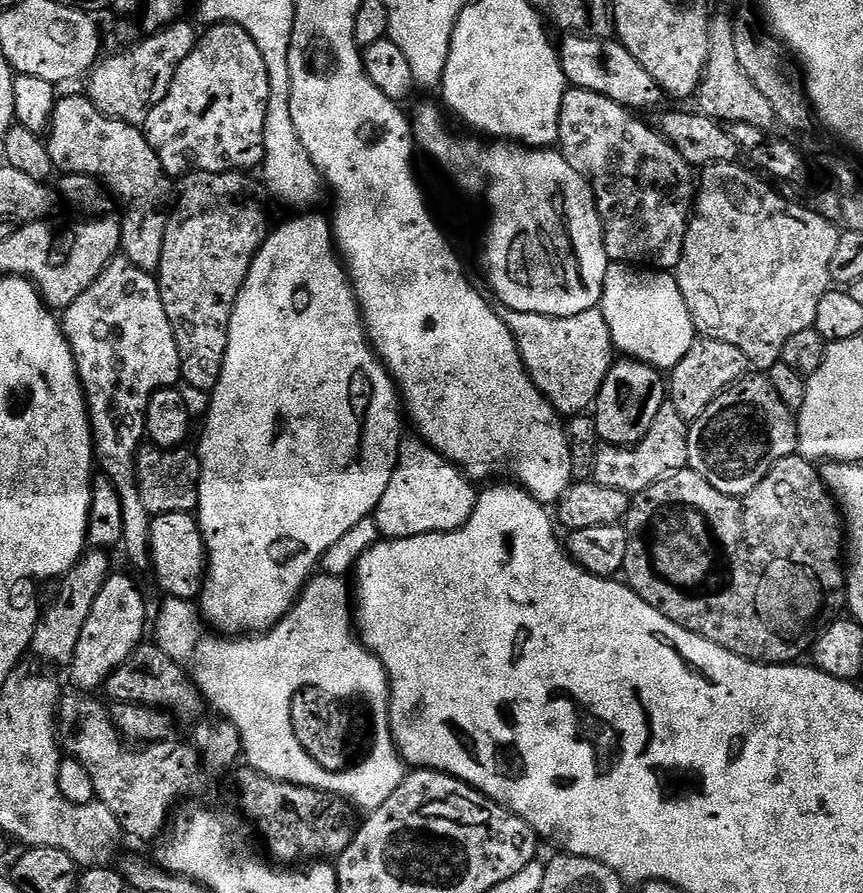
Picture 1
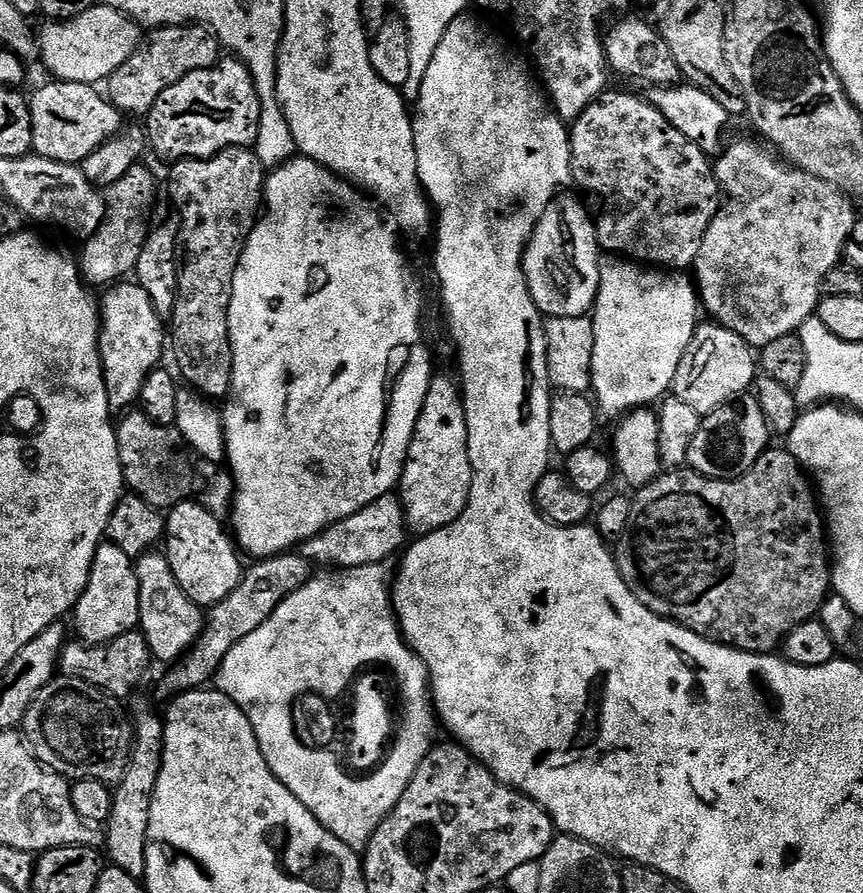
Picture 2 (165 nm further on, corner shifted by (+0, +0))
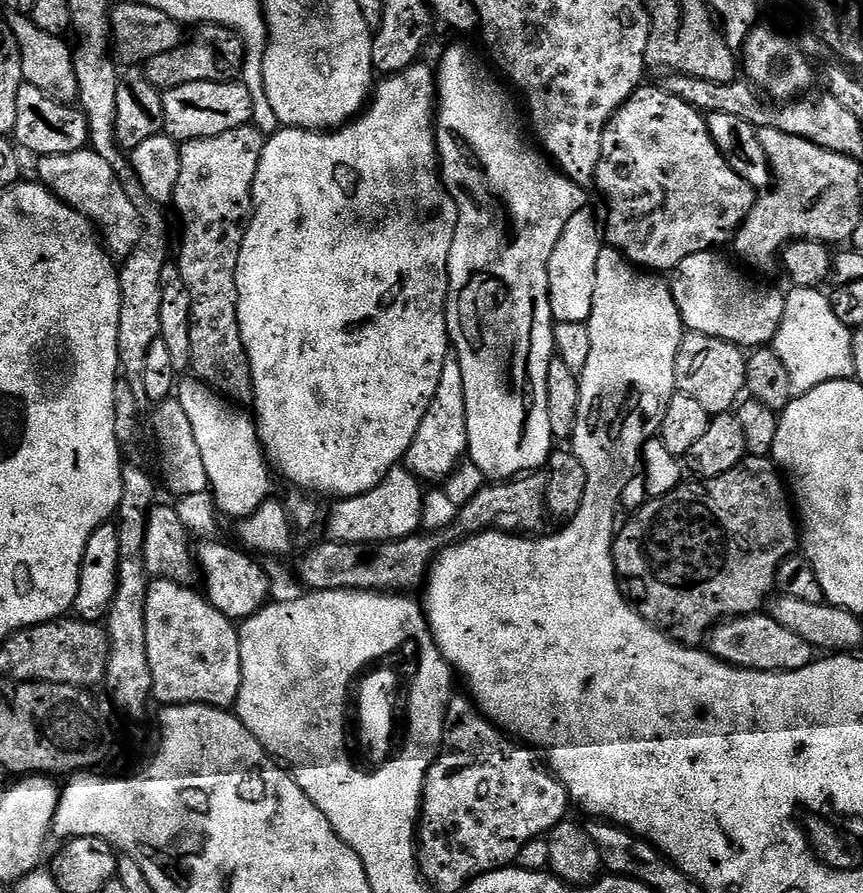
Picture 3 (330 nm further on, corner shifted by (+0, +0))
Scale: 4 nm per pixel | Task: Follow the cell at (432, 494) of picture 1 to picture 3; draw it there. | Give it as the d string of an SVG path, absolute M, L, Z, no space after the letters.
M450 354L442 366L442 378L438 378L438 390L434 390L434 398L418 426L418 434L414 434L414 442L410 446L406 457L408 471L416 475L421 482L439 480L444 482L460 467L468 450L468 427L466 426L466 390L462 380L462 366L456 355Z

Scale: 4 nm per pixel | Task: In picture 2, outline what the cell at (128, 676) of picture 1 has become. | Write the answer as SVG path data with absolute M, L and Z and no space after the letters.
M137 630L127 632L114 638L109 644L95 646L83 642L65 643L60 652L58 672L61 676L78 678L78 682L86 682L90 686L107 692L109 697L133 695L132 687L148 672L148 663L153 663L152 651L148 648L146 638Z

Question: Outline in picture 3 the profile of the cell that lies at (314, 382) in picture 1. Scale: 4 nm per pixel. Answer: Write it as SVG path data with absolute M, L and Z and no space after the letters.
M424 62L412 64L405 72L381 79L375 85L374 95L370 103L365 107L363 113L355 120L344 125L343 128L335 130L305 130L302 128L281 127L275 134L267 137L264 145L264 153L258 162L258 174L254 178L252 187L252 215L245 227L244 237L240 243L240 253L236 263L236 285L238 286L238 322L240 323L240 333L244 349L248 355L248 365L252 371L252 394L254 397L254 423L256 425L257 438L263 449L265 457L273 469L276 468L289 480L296 490L303 490L308 494L320 496L332 496L331 498L343 498L345 496L361 496L386 474L390 474L392 468L397 467L407 457L410 446L414 442L414 434L418 434L418 426L434 398L434 390L438 390L438 378L442 378L442 366L446 358L450 355L450 337L448 334L448 318L446 309L448 306L448 255L452 245L452 230L454 227L454 216L451 211L444 209L444 203L449 203L450 197L444 187L444 182L440 174L440 161L436 151L436 130L434 127L434 101L438 96L438 80Z

